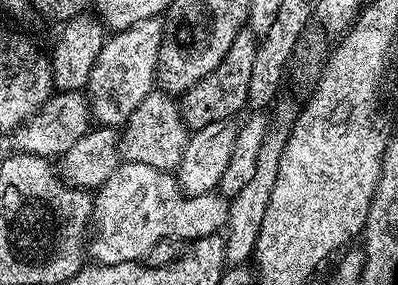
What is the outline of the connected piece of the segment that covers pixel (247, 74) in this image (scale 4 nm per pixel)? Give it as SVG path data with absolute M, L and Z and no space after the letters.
M247 27L239 30L219 67L215 67L215 71L196 81L187 92L180 94L181 117L190 130L196 131L207 127L207 123L236 118L238 116L236 113L241 108L243 110L246 108L258 40Z

